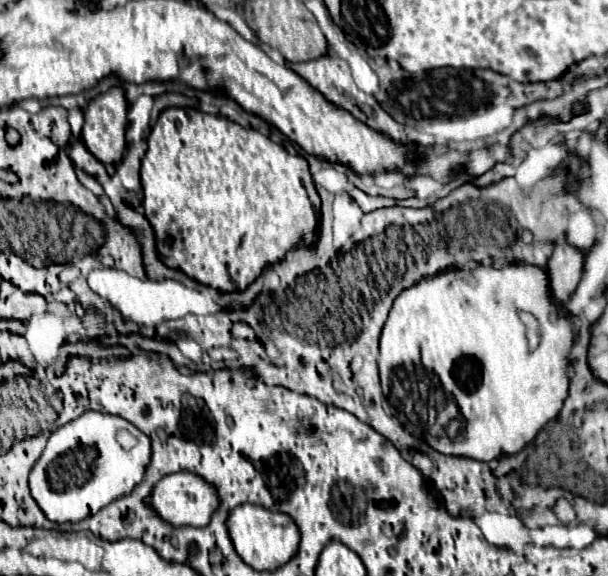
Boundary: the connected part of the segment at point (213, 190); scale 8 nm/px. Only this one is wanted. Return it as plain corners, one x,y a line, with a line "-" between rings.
170,107
166,111
160,113
150,137
148,137
148,151
142,159
142,171
140,171
140,179
142,179
142,205
144,205
144,215
150,221
152,229
154,229
154,237
156,237
156,253
160,257
160,261
170,267
170,269
180,269
184,271
190,279
206,285
206,287
214,287
220,293
232,293
232,291
246,291
246,287
250,283
256,281
256,277
262,273
264,267
274,265
278,261
284,259
284,255
292,249
292,247
300,247
300,245
314,245
318,241
318,233
320,233
320,197
314,189
310,171
308,171
308,163
304,159
292,157
284,147
276,145
270,137
260,135
254,129
244,129
224,117
216,117
210,113
202,113
202,111
194,111
194,109
180,109
180,107

